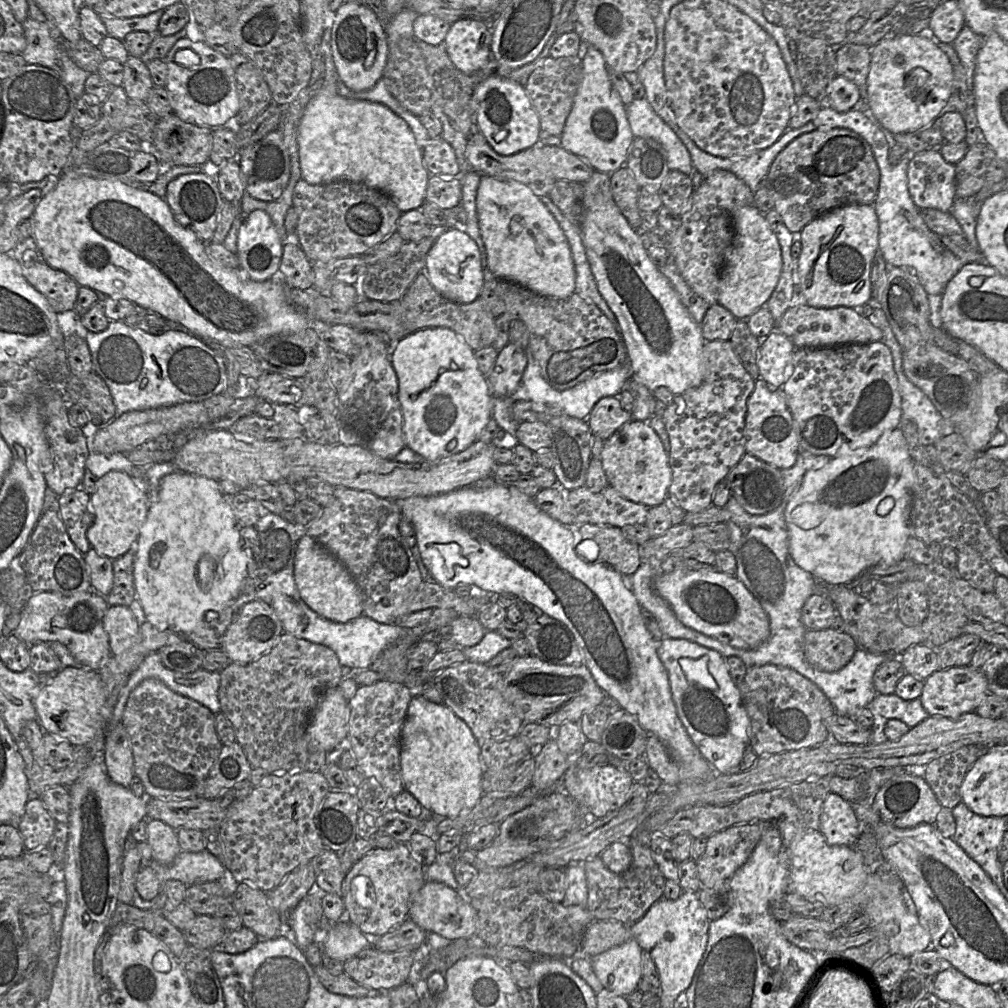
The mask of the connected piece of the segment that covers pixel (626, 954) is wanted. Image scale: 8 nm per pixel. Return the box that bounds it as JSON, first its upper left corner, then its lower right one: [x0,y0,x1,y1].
[588,939,643,997]

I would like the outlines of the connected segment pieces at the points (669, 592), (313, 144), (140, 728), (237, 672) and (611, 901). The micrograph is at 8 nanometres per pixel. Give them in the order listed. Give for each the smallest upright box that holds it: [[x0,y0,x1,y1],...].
[[654,566,770,649],[297,94,430,213],[120,678,223,798],[218,633,342,774],[583,836,666,925]]

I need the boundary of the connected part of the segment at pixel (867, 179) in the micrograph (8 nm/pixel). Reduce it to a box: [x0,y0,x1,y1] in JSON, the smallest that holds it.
[762,128,880,234]

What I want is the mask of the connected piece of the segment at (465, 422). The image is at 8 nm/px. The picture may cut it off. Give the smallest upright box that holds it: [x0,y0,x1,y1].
[388,327,493,461]

